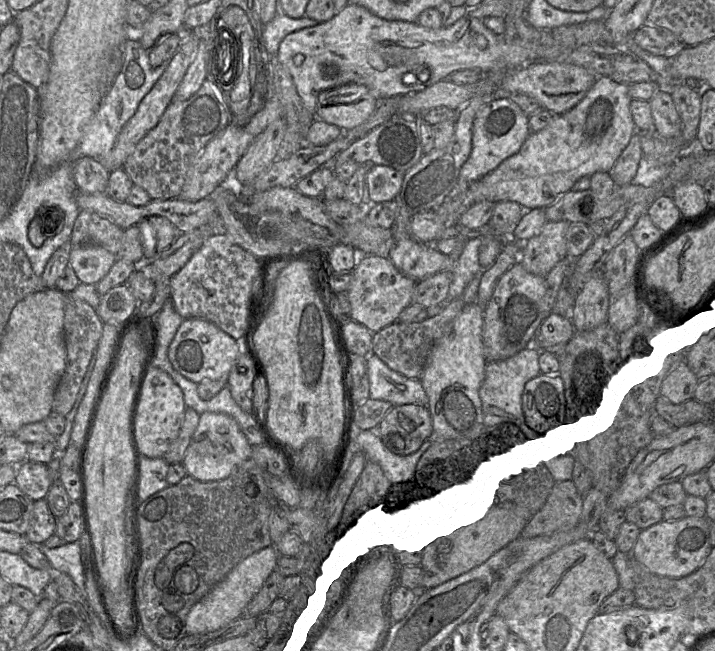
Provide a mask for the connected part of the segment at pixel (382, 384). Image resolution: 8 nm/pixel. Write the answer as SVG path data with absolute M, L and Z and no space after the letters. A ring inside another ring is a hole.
M373 353L365 358L369 399L387 401L393 406L414 404L428 408L428 397L419 379L410 379L392 370Z

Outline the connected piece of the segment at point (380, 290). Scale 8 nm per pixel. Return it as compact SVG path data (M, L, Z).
M359 255L352 269L352 283L347 291L351 318L371 333L395 323L400 313L412 304L416 281L401 274L388 259L377 255Z

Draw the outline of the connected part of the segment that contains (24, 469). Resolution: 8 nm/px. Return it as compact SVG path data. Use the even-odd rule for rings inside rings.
M25 460L17 466L14 483L35 501L45 499L54 478L48 465Z

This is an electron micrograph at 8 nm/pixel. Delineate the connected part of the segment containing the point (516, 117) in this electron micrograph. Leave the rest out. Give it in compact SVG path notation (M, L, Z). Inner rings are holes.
M511 98L493 99L477 112L472 128L472 150L469 158L462 165L459 173L458 190L462 185L469 185L493 171L502 161L519 151L530 134L528 116Z

